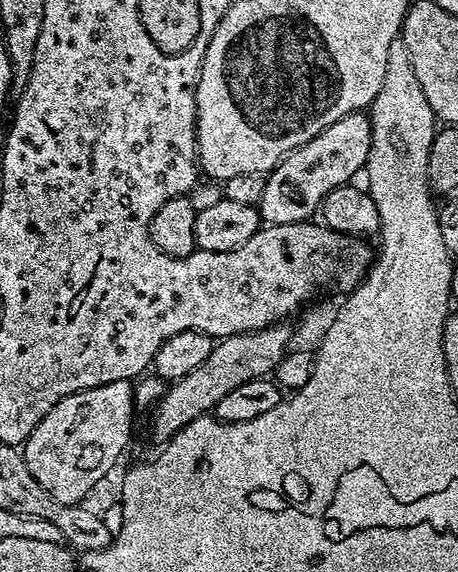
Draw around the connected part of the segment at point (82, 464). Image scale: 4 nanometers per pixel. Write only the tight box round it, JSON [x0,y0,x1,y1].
[21,381,137,504]

